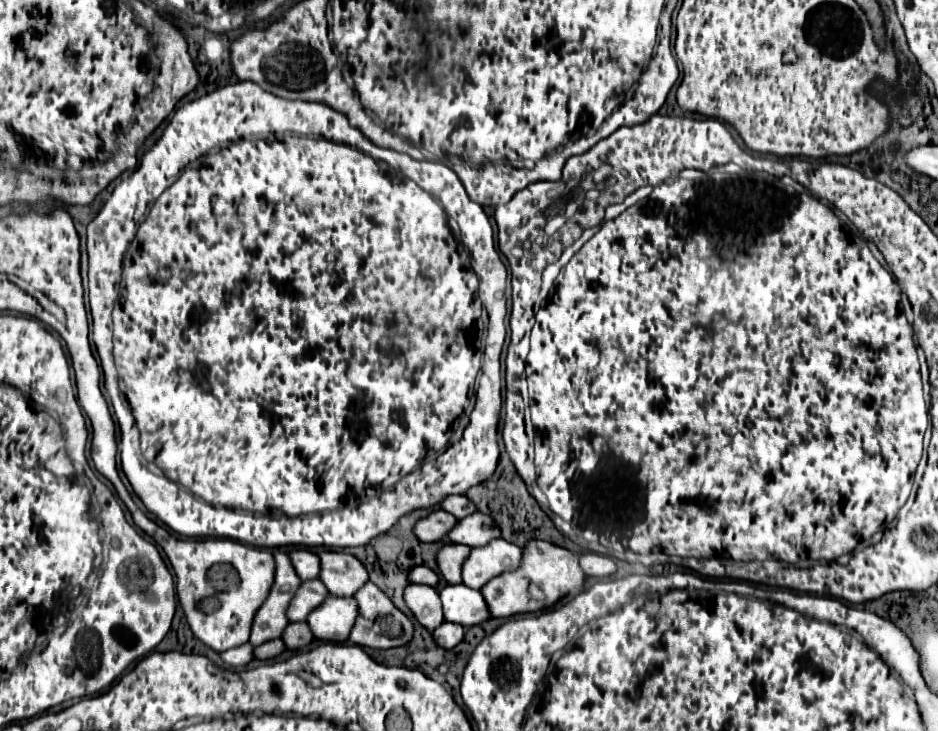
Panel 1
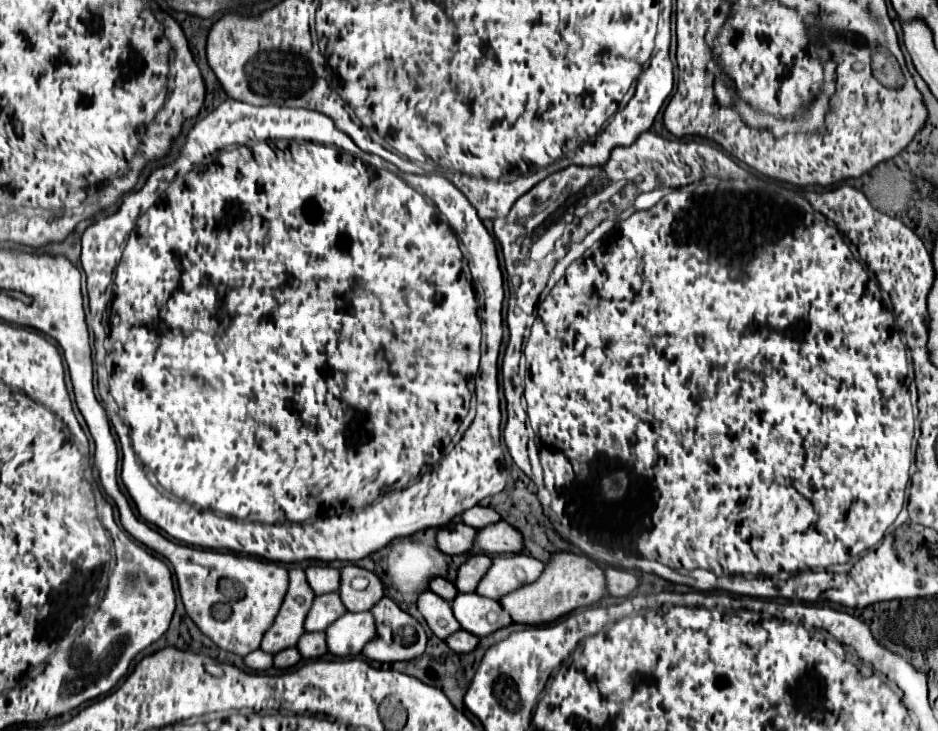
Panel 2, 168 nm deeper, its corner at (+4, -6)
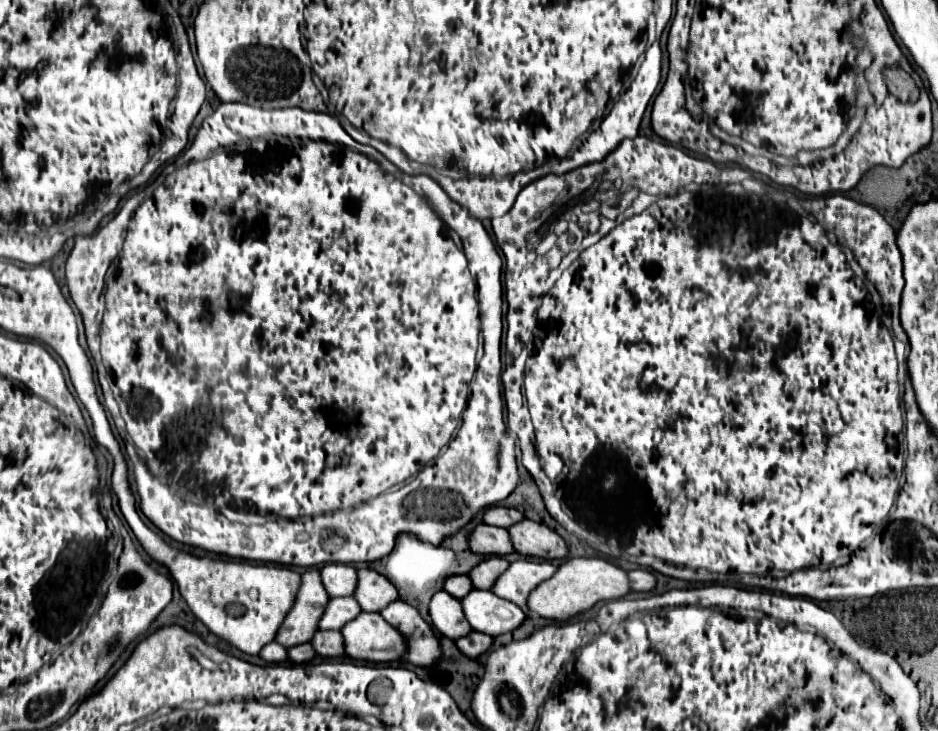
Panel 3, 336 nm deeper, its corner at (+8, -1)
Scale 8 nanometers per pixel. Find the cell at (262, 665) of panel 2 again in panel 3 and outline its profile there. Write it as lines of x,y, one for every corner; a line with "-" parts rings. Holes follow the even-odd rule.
268,643
262,647
262,651
258,653
260,659
268,661
268,663
284,663
286,661
286,647
280,647
280,643

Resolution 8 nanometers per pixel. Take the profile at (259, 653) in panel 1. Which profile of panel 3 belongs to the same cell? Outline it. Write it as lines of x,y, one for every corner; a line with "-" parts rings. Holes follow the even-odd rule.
304,643
304,645
296,645
296,647
290,647
288,649
288,661
290,663
306,663
314,657
314,649
310,643

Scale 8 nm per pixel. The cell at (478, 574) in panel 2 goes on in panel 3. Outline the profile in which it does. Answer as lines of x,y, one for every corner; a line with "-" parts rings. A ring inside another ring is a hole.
486,557
482,559
470,573
470,581
474,589
488,589
492,587
492,583
496,581
496,575
500,575
500,571
504,571
504,567
508,567
508,561
504,557

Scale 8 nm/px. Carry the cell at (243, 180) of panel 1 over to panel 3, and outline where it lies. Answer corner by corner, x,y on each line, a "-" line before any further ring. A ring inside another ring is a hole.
222,103
212,115
208,115
200,129
194,135
192,145
170,165
166,165
160,173
160,181
162,183
152,183
148,191
136,193
134,197
130,197
126,201
126,205
118,211
118,215
114,215
104,227
100,227
98,231
94,231
92,235
80,235
76,237
76,243
70,251
70,257
66,261
66,281
70,287
70,295
76,303
76,307
82,313
84,325
86,325
86,335
92,339
94,343
100,341
100,350
93,355
98,367
103,367
104,372
98,372
98,382
102,388
104,400
116,400
122,419
126,421
126,431
132,437
138,453
141,453
141,460
148,463
146,465
136,465
134,467
134,479
136,479
136,491
140,495
140,509
142,513
162,531
166,533
170,539
184,543
184,545
192,545
192,547
202,547
204,551
210,553
218,553
218,555
226,555
232,559
248,559
248,561
272,561
272,563
280,563
280,565
294,565
294,567
314,567
314,565
324,565
324,563
362,563
362,561
376,561
382,559
384,555
388,555
394,547
394,539
398,533
406,531
406,533
414,533
418,539
428,541
432,545
438,545
444,537
460,531
464,525
468,525
472,521
472,517
480,511
484,511
490,505
496,505
498,501
504,501
516,487
518,483
518,466
515,456
515,439
508,437
506,425
503,420
503,393
502,393
502,363
500,345
502,341
502,283
500,283
500,269
502,269
502,259
496,251
496,246
489,233
486,233
484,225
478,219
470,217
470,213
466,211
466,207
458,205
456,201
452,201
444,189
430,177
426,175
418,175
418,177
410,177
410,175
402,175
402,179
398,179
394,173
388,173
386,167
382,163
372,161
370,157
380,157
376,151
372,151
372,147
368,145
360,145
356,143
338,123
336,117
322,113
322,111
306,111
300,107
284,107
284,109
262,109
262,107
252,107
246,103
-
448,229
454,229
462,241
462,251
456,247
456,243
450,239
-
476,285
478,285
478,301
480,301
480,317
478,317
478,301
476,301
-
106,287
106,295
101,300
105,301
105,309
103,314
98,314
98,301
100,301
100,293
-
480,327
482,327
482,335
484,335
484,357
478,363
476,369
476,347
478,347
478,335
480,335
-
186,477
198,477
196,483
224,483
223,495
229,500
236,502
250,502
256,511
247,511
243,508
235,508
226,505
226,501
220,495
220,487
200,487
196,485
191,489
188,485

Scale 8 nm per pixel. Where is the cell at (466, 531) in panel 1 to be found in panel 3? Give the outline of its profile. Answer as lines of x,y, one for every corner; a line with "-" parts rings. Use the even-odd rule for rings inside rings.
522,519
510,525
506,531
510,533
510,541
520,555
534,555
542,559
562,559
568,555
568,547
562,537
558,537
546,525

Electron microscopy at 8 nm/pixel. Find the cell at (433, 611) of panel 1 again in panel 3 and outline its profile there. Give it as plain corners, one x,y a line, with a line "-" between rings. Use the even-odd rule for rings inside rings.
438,591
436,595
432,595
428,611
434,627
452,641
472,631
472,627
468,627
468,621
464,619
464,613
460,611
460,601
448,595
446,591

